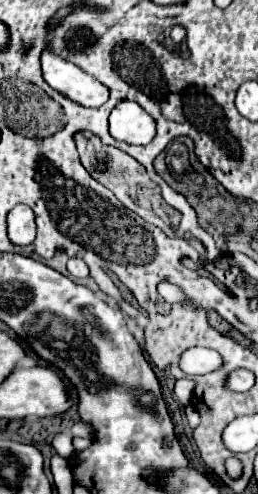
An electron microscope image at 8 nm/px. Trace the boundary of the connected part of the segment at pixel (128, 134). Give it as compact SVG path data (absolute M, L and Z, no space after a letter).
M123 101L110 114L109 133L118 141L148 145L154 139L156 123L138 103Z

